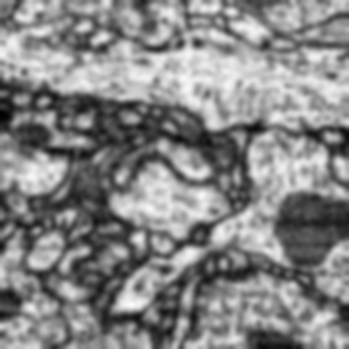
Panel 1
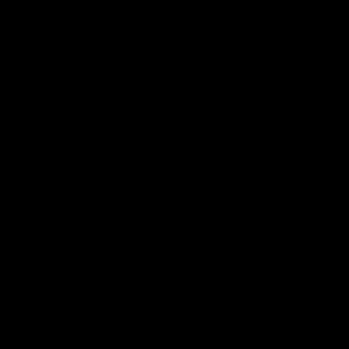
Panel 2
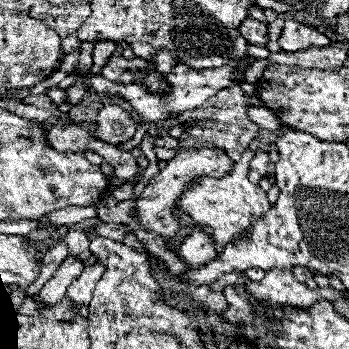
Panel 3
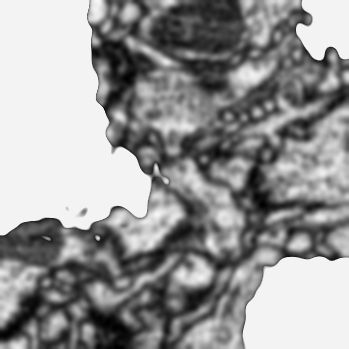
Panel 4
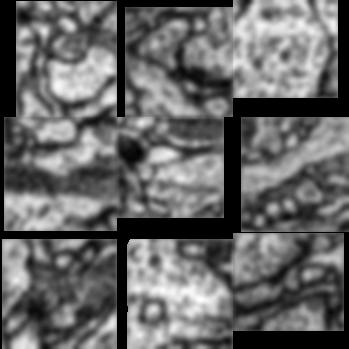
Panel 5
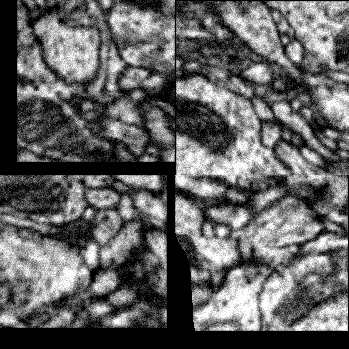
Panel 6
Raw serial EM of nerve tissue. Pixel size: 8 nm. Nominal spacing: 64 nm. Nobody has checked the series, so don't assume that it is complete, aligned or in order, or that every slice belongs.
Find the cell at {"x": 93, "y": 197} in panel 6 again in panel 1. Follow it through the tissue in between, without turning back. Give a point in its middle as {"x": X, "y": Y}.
{"x": 205, "y": 2}

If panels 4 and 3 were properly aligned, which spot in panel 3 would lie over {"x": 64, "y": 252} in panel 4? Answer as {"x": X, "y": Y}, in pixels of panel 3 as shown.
{"x": 302, "y": 240}

